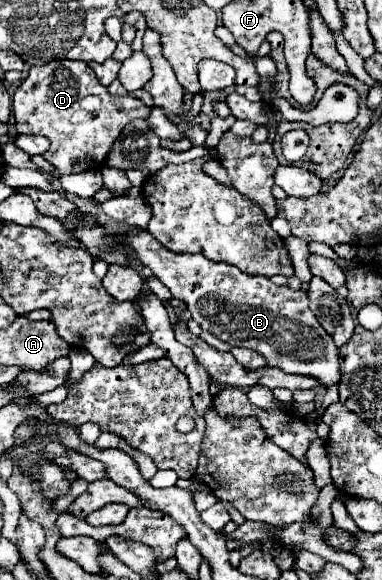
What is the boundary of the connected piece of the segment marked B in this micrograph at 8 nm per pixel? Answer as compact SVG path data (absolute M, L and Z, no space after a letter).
M133 230L127 234L135 258L153 270L175 298L187 304L193 320L231 346L253 348L267 358L267 366L317 378L325 388L339 384L339 348L321 328L309 308L307 292L277 286L265 276L247 276L239 268L219 264L203 254L175 254L163 248L149 232Z

